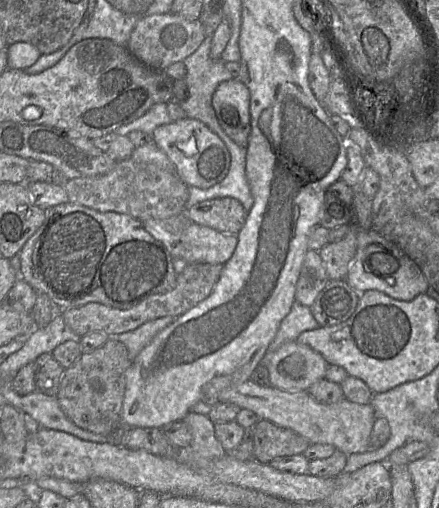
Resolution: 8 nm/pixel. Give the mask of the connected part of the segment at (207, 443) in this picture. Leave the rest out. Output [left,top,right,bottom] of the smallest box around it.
[182,412,227,458]

